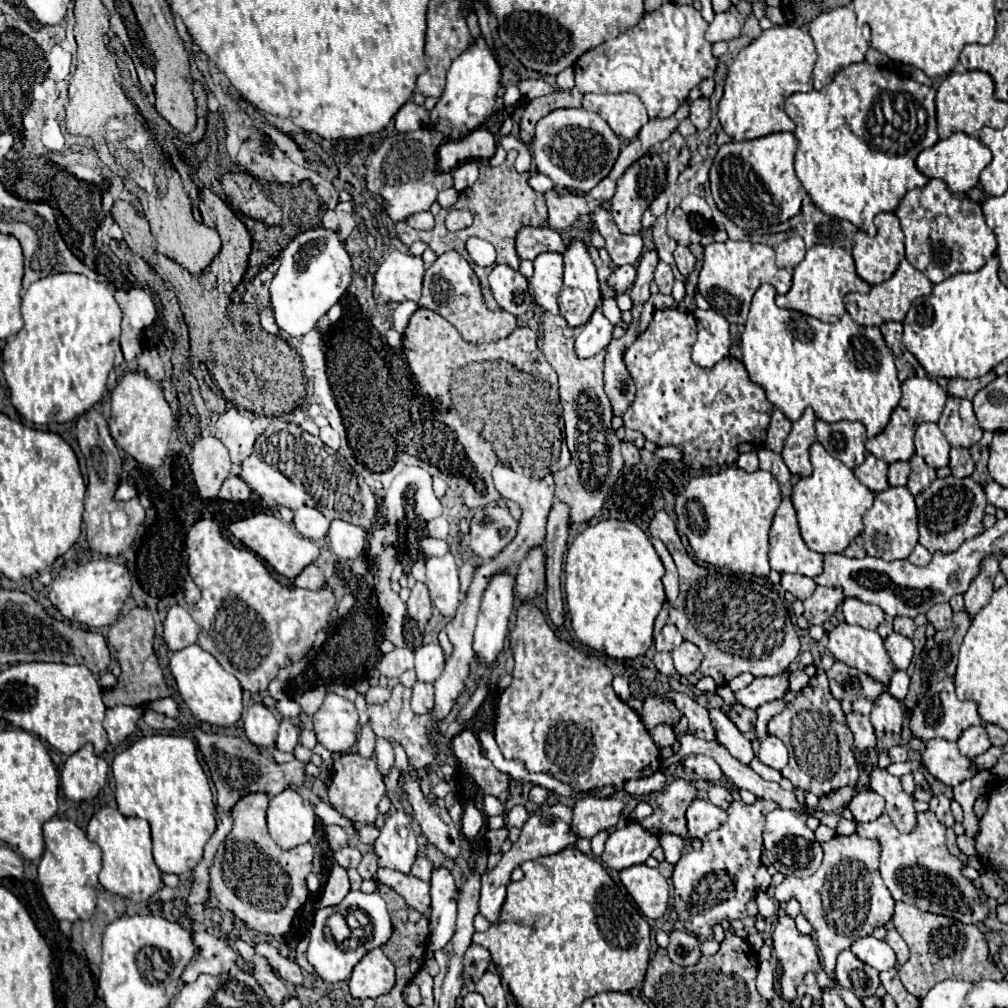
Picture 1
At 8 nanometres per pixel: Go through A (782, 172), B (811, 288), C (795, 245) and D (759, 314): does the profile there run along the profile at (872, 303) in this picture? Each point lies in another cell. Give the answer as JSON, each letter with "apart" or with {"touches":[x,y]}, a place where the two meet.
{"A":"apart","B":{"touches":[852,292]},"C":"apart","D":{"touches":[860,324]}}

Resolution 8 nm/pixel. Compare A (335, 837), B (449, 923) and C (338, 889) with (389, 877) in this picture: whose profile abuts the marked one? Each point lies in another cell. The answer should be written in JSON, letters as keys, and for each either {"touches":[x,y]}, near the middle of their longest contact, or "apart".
{"A":"apart","B":{"touches":[430,898]},"C":"apart"}

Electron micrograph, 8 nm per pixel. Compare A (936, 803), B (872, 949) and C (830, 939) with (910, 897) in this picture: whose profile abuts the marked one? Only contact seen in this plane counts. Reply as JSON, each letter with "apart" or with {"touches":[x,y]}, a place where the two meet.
{"A":{"touches":[937,818]},"B":"apart","C":{"touches":[878,863]}}

